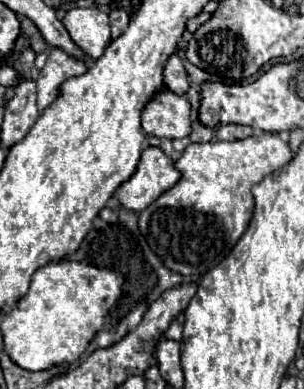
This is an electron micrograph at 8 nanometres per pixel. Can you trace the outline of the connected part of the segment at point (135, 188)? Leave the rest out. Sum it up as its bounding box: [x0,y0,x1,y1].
[115,147,181,213]

